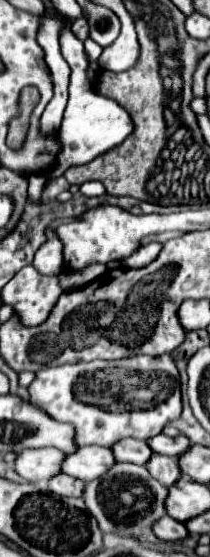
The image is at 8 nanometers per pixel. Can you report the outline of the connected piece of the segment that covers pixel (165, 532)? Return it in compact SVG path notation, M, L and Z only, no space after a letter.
M164 515L162 519L158 519L154 523L152 531L162 541L178 541L178 539L184 539L188 535L184 523L178 523L176 519L170 519L168 515Z

